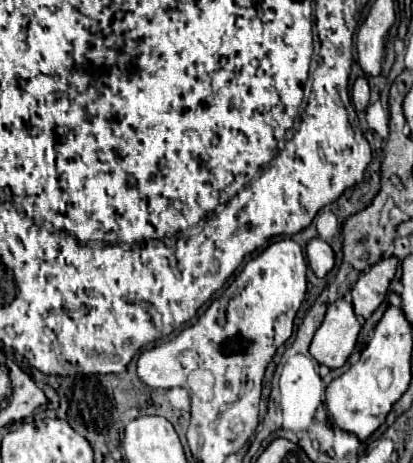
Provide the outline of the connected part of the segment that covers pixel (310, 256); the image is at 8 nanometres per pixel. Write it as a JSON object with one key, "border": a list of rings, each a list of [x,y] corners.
{"border":[[[320,238],[310,240],[305,248],[308,265],[319,278],[323,278],[335,264],[331,246]]]}

